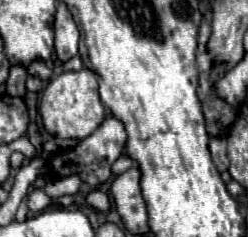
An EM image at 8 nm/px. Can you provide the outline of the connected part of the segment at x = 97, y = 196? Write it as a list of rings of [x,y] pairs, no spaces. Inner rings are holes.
[[[93,190],[93,192],[89,192],[89,194],[87,194],[87,202],[89,202],[91,206],[99,208],[99,210],[105,210],[105,212],[107,212],[107,208],[109,208],[107,194],[103,194],[101,190]],[[103,206],[107,206],[107,208],[103,208]]]

